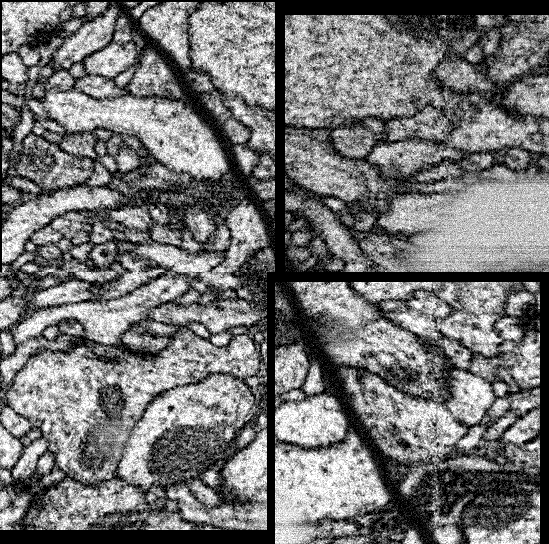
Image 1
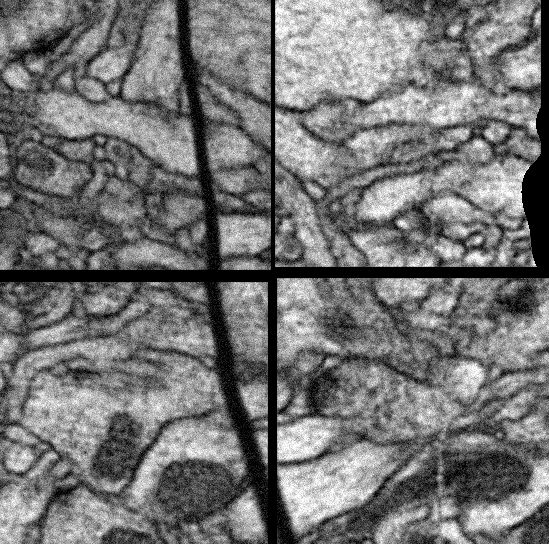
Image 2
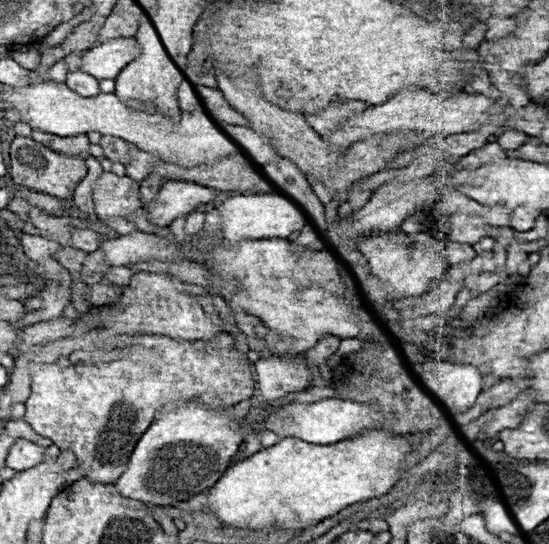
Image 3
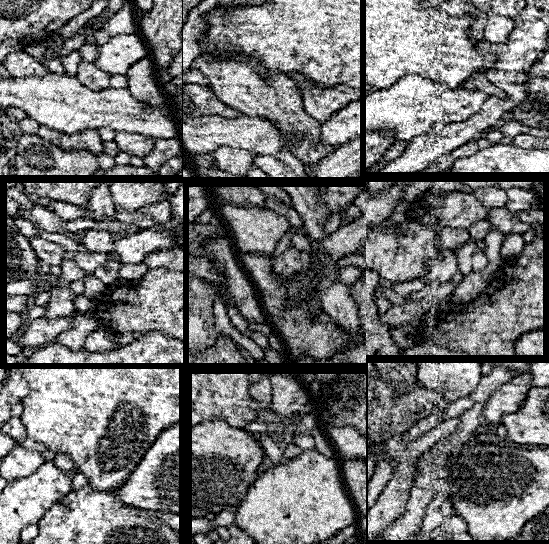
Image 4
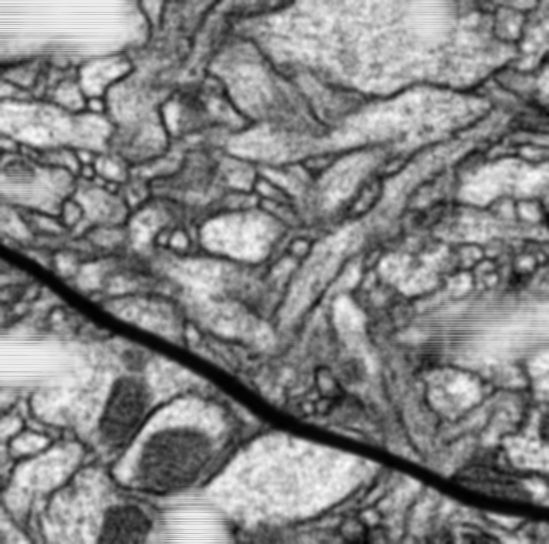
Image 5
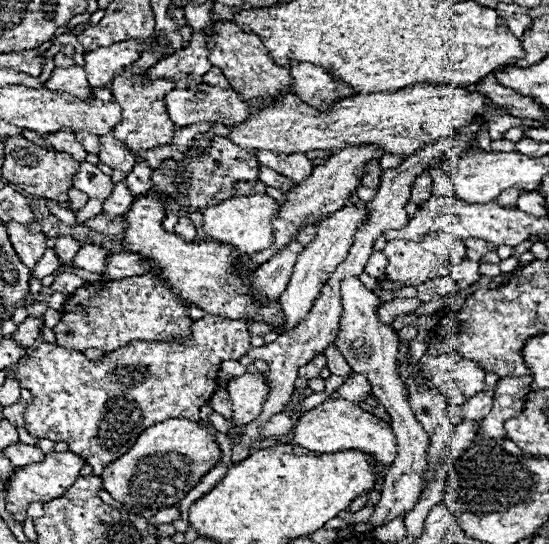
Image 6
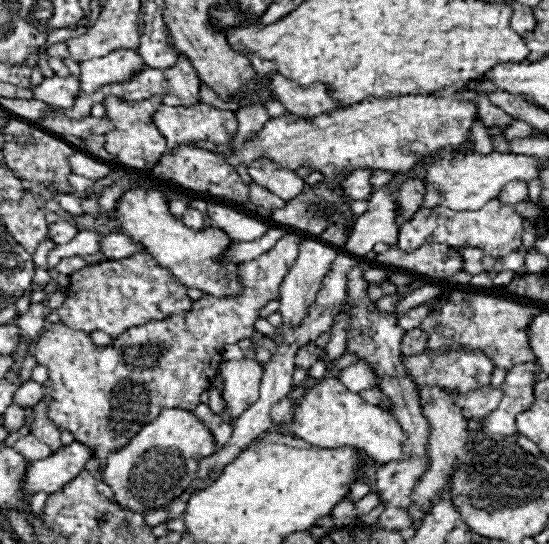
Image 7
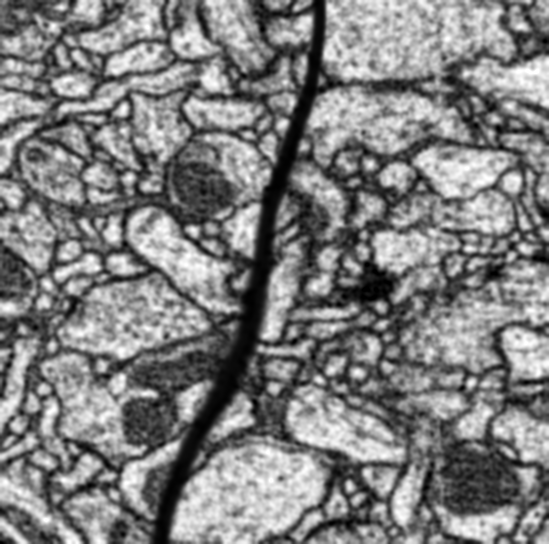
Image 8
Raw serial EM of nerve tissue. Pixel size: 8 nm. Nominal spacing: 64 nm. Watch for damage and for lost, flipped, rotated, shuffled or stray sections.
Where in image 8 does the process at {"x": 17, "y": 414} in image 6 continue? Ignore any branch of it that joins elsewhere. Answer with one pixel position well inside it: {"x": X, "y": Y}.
{"x": 33, "y": 403}

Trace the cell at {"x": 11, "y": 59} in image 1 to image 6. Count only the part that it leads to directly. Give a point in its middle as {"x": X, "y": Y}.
{"x": 0, "y": 76}

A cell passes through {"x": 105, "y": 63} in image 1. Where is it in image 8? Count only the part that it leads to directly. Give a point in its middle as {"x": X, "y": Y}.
{"x": 145, "y": 58}

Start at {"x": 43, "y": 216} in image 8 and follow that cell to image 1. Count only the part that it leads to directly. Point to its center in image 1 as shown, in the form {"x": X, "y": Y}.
{"x": 42, "y": 237}

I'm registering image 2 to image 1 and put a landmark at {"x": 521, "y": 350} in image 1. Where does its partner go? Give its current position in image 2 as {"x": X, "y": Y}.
{"x": 516, "y": 334}

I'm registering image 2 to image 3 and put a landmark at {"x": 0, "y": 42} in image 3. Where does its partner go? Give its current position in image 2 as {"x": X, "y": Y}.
{"x": 9, "y": 48}

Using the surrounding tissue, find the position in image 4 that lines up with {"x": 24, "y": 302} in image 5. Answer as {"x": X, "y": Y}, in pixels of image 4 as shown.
{"x": 32, "y": 309}

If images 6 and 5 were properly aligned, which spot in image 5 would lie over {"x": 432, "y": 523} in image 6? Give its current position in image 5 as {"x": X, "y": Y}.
{"x": 440, "y": 505}

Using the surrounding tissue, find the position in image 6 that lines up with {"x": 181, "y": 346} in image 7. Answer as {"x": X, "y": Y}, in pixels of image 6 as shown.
{"x": 177, "y": 363}

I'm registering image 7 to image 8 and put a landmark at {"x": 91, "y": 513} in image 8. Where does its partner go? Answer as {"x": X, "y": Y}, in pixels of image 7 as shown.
{"x": 76, "y": 505}

